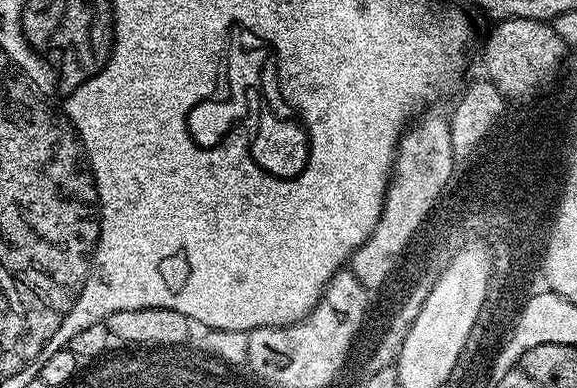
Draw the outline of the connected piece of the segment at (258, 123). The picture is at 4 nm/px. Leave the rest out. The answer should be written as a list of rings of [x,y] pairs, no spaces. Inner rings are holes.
[[[230,19],[230,27],[226,27],[226,35],[222,35],[222,51],[218,51],[218,71],[210,75],[210,91],[202,95],[202,99],[194,99],[190,107],[186,107],[186,115],[182,115],[182,131],[186,131],[186,139],[190,139],[190,147],[194,151],[218,151],[218,147],[226,147],[234,135],[242,135],[242,143],[246,143],[246,159],[266,175],[266,179],[274,179],[274,183],[298,183],[306,171],[310,171],[310,163],[314,163],[314,131],[310,131],[310,123],[306,123],[306,114],[302,112],[302,107],[286,95],[286,83],[280,83],[272,91],[270,105],[250,105],[248,101],[248,73],[244,69],[238,69],[238,77],[234,79],[232,73],[232,63],[234,63],[234,53],[236,53],[236,35],[232,35],[232,29],[242,29],[248,27],[250,23],[242,23],[242,19]],[[232,101],[248,101],[248,113],[244,119],[238,119],[234,125],[230,125],[218,141],[210,145],[202,145],[196,141],[190,129],[190,117],[192,113],[206,103],[232,103]]]

